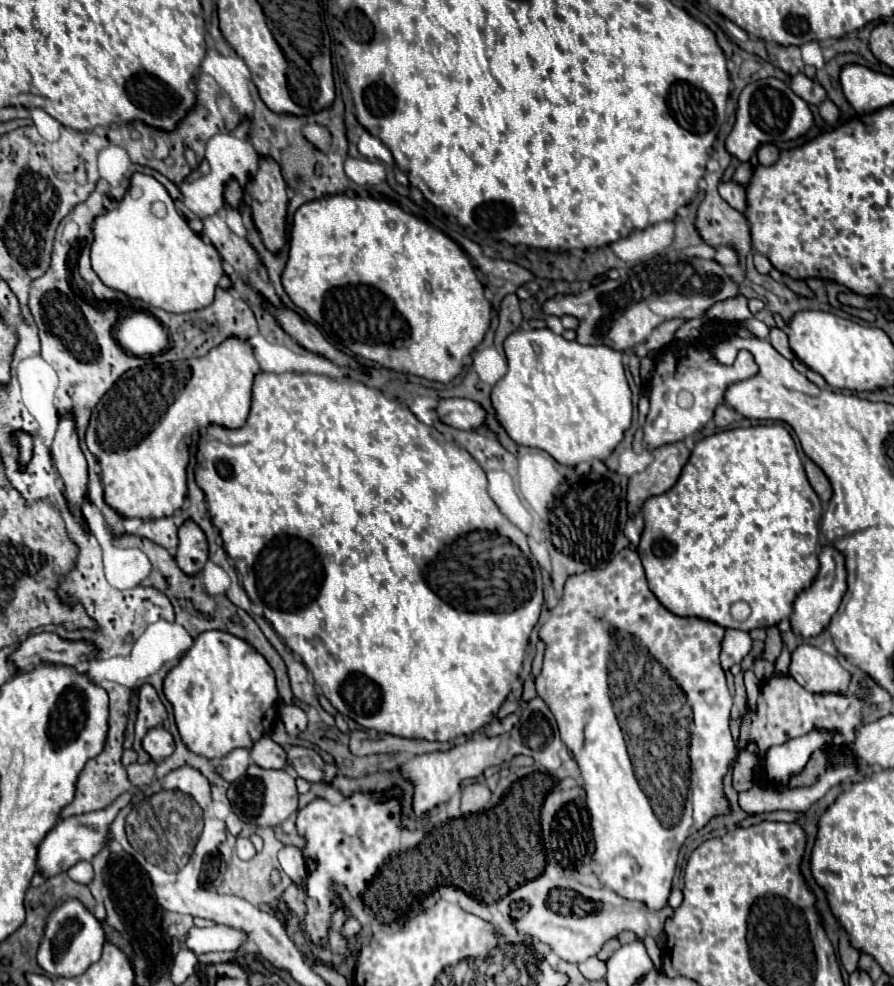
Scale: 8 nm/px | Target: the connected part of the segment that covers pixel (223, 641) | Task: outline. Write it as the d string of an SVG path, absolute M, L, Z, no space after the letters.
M205 631L201 633L193 647L183 655L183 659L173 667L165 679L165 695L173 705L173 715L183 743L189 751L205 757L219 759L237 747L251 749L251 745L271 733L271 727L277 719L277 687L271 665L261 657L247 641L233 637L225 631Z

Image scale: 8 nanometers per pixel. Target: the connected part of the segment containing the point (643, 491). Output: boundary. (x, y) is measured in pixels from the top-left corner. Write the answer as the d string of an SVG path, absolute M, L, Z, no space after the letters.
M683 441L653 449L653 461L647 465L647 469L629 477L629 489L627 489L629 515L637 513L647 497L661 495L667 489L671 489L687 459L689 449L685 447Z

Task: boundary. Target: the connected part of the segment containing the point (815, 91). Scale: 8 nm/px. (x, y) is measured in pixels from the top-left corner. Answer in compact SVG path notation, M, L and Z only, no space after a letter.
M803 73L793 75L791 81L789 81L789 85L791 85L791 89L793 89L803 101L813 103L813 105L819 105L819 103L827 97L827 95L825 95L825 89L823 89L817 81L809 79L809 77L803 75Z

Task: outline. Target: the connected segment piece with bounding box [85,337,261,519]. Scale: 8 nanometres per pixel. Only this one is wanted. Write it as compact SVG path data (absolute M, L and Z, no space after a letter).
M229 337L227 341L223 341L219 347L211 349L205 357L197 357L197 359L183 359L183 361L173 361L169 365L145 365L139 369L129 369L127 373L123 373L119 377L119 381L113 385L113 389L109 389L109 393L105 393L105 397L95 405L93 413L91 413L91 421L85 433L85 443L87 449L97 457L99 465L101 465L101 483L103 483L103 491L105 491L105 503L115 509L121 517L137 517L137 519L159 519L159 517L167 517L173 515L185 501L187 495L187 475L185 469L189 465L189 445L193 441L193 431L207 427L209 423L217 423L229 429L237 429L245 425L245 419L249 415L249 405L251 405L251 385L253 385L253 377L261 371L261 367L257 365L255 357L253 357L253 349L247 345L247 341Z

